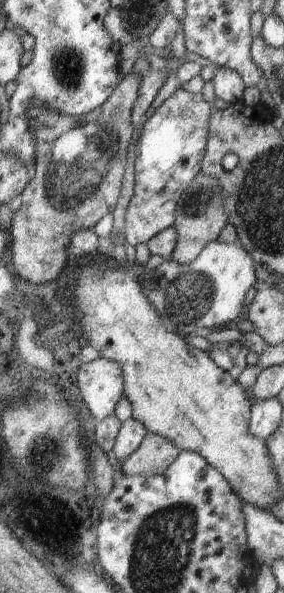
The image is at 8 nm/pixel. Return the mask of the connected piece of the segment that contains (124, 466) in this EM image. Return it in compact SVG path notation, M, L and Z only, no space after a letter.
M149 432L145 435L139 448L126 458L121 464L117 464L124 474L133 476L151 476L163 474L169 465L177 458L179 448L167 438L159 434Z

